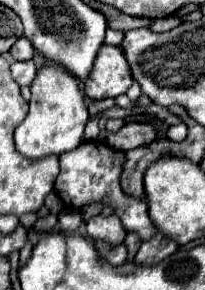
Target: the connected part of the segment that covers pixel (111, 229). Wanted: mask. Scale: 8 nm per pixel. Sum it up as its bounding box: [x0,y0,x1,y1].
[85,214,127,244]

